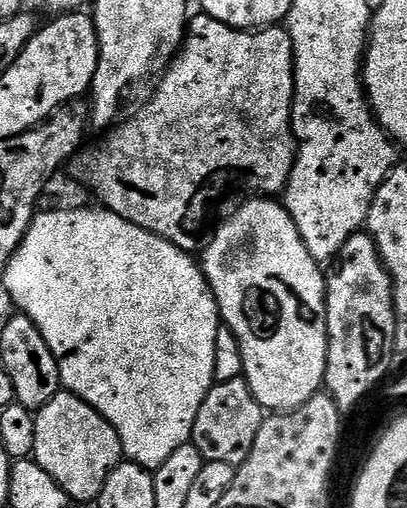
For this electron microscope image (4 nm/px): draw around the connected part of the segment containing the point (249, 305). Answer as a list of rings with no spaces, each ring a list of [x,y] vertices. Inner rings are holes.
[[[251,196],[247,204],[235,206],[232,214],[220,224],[211,238],[211,243],[204,245],[201,250],[201,265],[207,283],[219,305],[219,317],[222,325],[231,329],[237,336],[237,344],[241,344],[243,360],[243,377],[246,378],[253,396],[267,412],[286,412],[301,408],[313,395],[324,389],[327,377],[327,280],[320,263],[309,256],[309,248],[305,248],[305,240],[301,240],[301,232],[297,232],[297,224],[293,224],[293,216],[282,201],[271,196]]]

